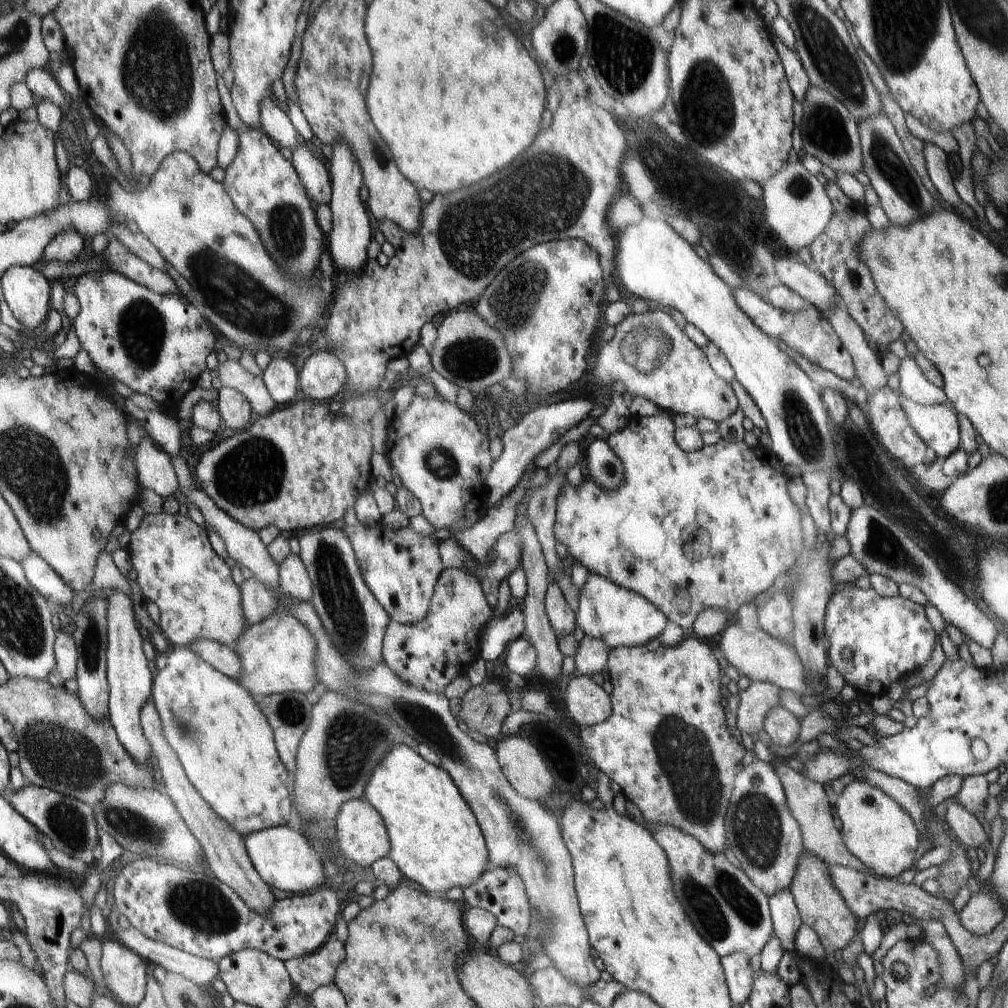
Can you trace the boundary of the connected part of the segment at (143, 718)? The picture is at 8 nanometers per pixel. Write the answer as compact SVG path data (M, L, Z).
M150 700L144 703L140 709L140 724L152 752L158 759L158 766L162 773L162 780L164 781L164 786L166 786L167 795L174 802L186 826L188 826L192 834L196 837L196 840L200 843L200 846L202 846L205 854L205 863L211 869L210 872L218 880L221 880L226 886L234 890L246 903L248 908L266 916L268 910L270 910L270 906L276 902L270 886L264 882L264 879L256 872L254 866L252 866L242 836L236 830L232 830L232 826L228 826L228 822L222 820L208 806L208 803L200 796L200 793L188 780L180 764L180 760L176 756L176 752L172 750L172 746L166 742L166 738L162 734L162 722L158 710L156 710L156 707Z

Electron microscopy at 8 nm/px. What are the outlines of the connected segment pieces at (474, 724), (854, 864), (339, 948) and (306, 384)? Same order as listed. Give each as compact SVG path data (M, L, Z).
M485 681L471 687L461 699L461 718L469 730L496 738L503 733L505 720L512 711L510 691L496 682Z
M778 761L772 763L772 766L775 768L776 774L783 786L788 808L790 808L790 812L792 812L792 816L798 821L798 824L800 824L802 838L804 838L804 847L814 854L816 858L820 858L824 864L842 865L858 872L868 872L868 870L862 866L862 862L860 862L858 858L854 858L854 856L846 850L840 831L834 827L830 802L828 795L826 795L827 785L814 782L814 780L810 780L810 778L795 772L794 769L784 762Z
M332 936L316 952L288 959L284 964L296 990L310 998L318 988L334 984L336 969L344 959L345 943Z
M313 352L302 364L299 386L309 398L331 400L348 382L342 362L329 352Z

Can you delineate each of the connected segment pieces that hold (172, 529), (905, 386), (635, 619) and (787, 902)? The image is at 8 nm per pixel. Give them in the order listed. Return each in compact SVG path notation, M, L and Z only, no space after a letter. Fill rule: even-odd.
M161 511L159 514L145 514L138 530L130 533L127 550L132 568L136 570L136 584L144 601L154 602L158 606L160 623L157 626L169 642L176 647L190 646L192 642L196 642L196 638L206 638L228 648L236 648L240 636L246 630L242 594L239 586L232 580L232 570L214 552L203 528L180 513L169 515Z
M905 357L901 360L899 371L899 390L906 399L912 400L920 406L936 406L942 401L946 401L943 397L943 391L922 374L922 370L913 357Z
M590 573L584 588L580 590L574 617L575 624L584 635L605 643L610 651L619 647L646 645L663 633L667 623L664 614L647 598L594 573Z
M782 890L782 892L772 894L769 898L769 909L774 928L773 936L780 940L780 946L784 953L796 952L794 938L803 922L796 908L792 892Z

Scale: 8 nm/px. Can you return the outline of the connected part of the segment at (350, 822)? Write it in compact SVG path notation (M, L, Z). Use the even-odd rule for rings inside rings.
M350 799L340 807L340 812L335 820L336 838L342 854L347 859L360 866L372 866L373 862L381 858L388 857L390 854L390 838L384 820L378 810L366 800Z

